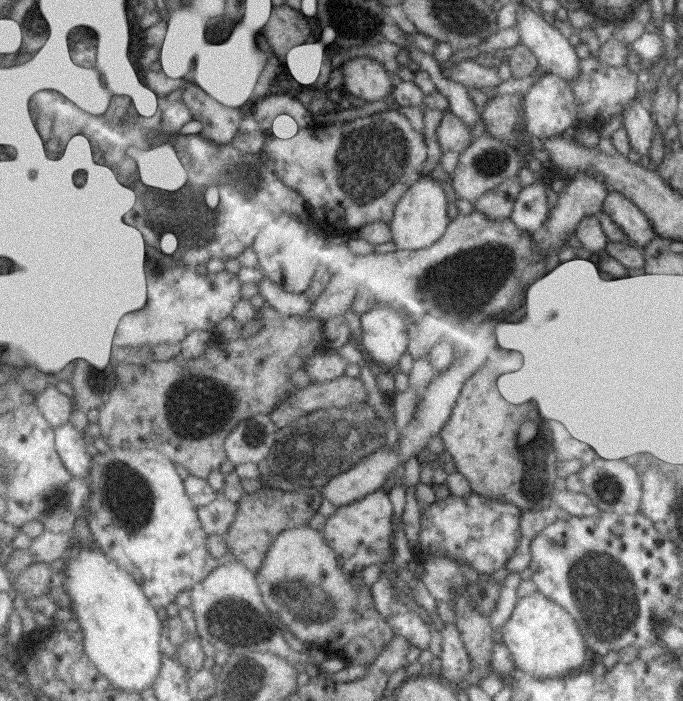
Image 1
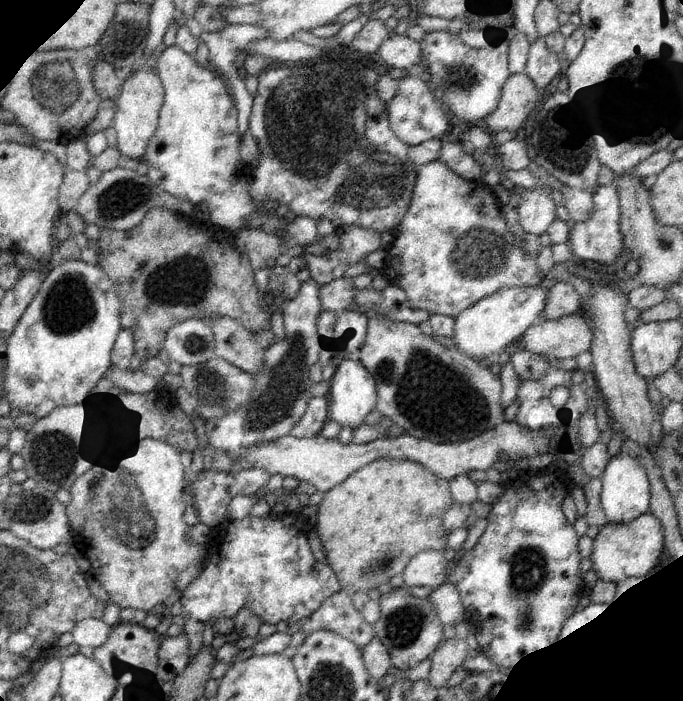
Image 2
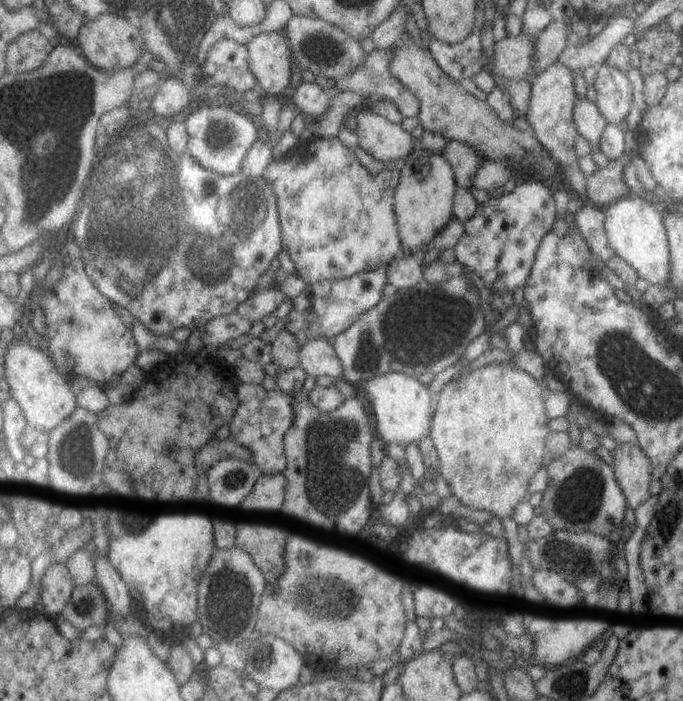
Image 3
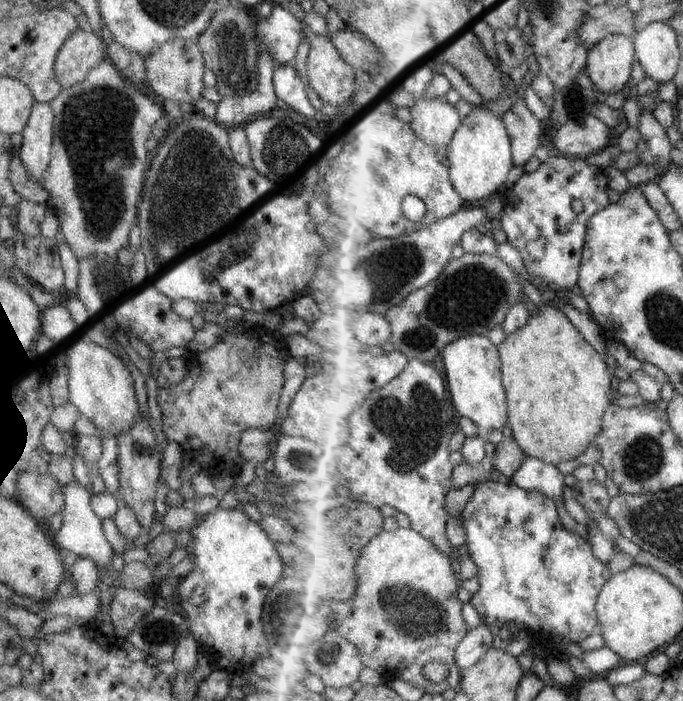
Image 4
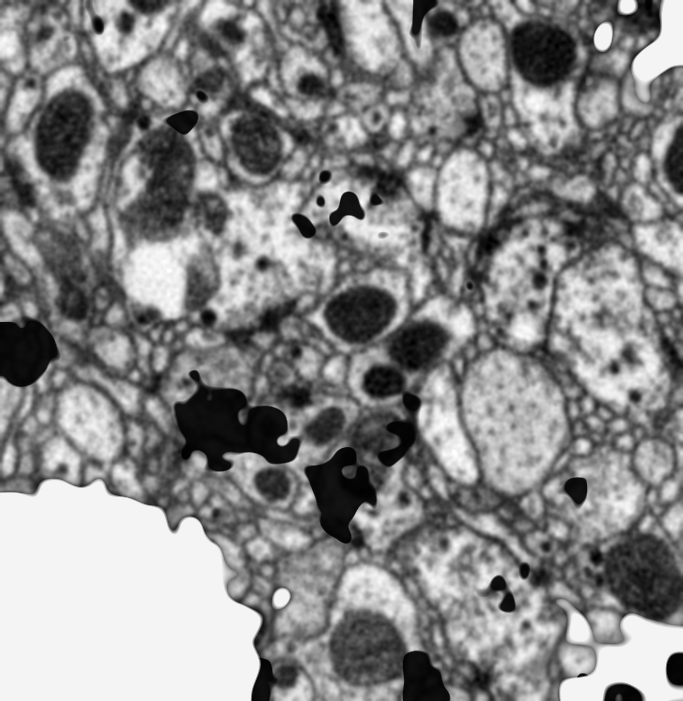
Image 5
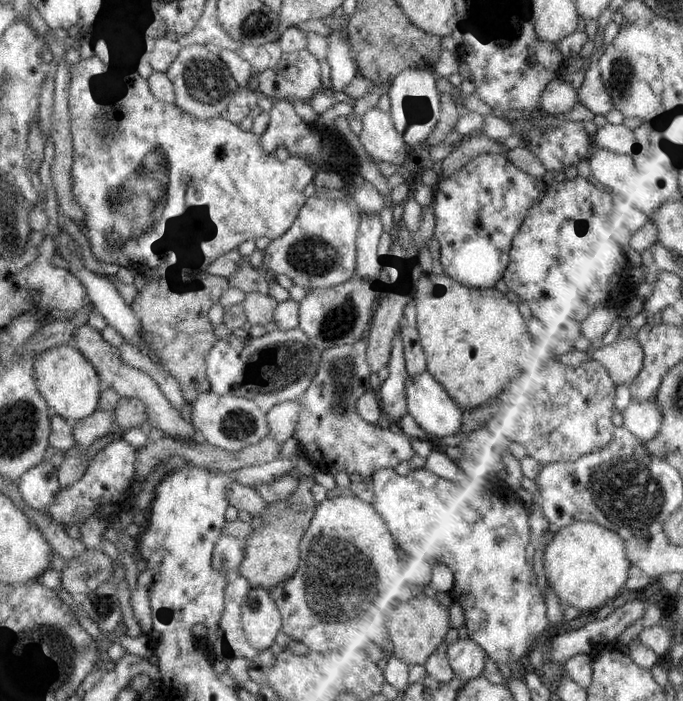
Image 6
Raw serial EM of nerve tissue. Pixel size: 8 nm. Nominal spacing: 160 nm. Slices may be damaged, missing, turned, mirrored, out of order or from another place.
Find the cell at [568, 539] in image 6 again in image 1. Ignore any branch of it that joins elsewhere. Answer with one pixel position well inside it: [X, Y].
[548, 643]

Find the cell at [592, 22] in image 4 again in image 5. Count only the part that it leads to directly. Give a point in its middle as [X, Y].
[613, 63]

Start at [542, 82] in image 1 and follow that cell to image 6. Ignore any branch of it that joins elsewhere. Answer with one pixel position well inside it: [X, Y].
[555, 16]

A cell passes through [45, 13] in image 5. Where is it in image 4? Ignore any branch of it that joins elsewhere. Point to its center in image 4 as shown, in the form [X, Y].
[83, 51]

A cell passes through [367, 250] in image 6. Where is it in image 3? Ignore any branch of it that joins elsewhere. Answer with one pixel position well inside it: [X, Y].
[335, 219]

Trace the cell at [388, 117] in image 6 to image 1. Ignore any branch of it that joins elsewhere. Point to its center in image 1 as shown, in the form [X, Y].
[368, 79]

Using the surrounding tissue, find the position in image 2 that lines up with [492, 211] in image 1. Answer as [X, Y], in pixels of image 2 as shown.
[530, 378]

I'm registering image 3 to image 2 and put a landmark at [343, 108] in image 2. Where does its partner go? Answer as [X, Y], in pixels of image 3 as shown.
[158, 201]

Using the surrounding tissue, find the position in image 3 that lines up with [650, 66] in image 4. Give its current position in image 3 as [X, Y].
[598, 85]

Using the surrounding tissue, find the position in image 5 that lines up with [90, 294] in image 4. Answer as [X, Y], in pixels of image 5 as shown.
[53, 281]

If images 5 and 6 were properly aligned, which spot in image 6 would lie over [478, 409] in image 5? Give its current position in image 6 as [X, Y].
[437, 341]

